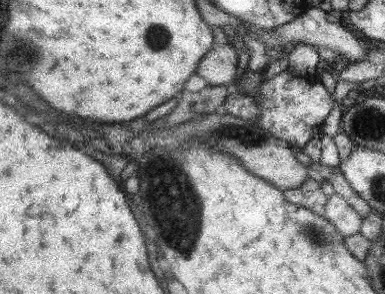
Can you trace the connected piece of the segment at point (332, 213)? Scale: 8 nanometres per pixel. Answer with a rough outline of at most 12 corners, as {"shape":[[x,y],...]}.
{"shape":[[339,194],[324,215],[344,237],[360,233],[363,217]]}

